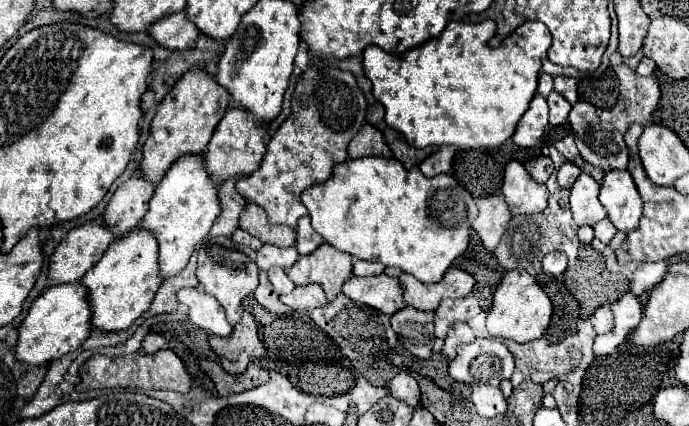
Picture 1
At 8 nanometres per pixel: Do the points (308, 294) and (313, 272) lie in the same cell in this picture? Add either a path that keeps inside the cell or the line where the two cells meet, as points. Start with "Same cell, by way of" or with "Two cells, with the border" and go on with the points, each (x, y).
Two cells, with the border (296, 286), (303, 286), (308, 284), (320, 285), (322, 287), (322, 290), (325, 292), (328, 301)

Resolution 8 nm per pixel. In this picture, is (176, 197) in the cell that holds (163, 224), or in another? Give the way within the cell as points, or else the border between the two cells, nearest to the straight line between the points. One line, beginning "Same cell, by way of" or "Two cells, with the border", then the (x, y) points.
Same cell, by way of (170, 218)

